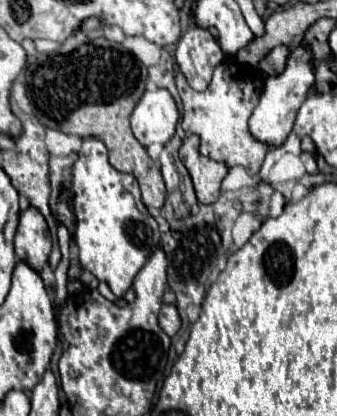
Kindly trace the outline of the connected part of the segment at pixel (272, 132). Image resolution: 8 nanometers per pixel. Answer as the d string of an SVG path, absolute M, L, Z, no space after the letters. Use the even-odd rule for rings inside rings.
M293 46L287 68L281 74L267 78L263 94L259 98L259 104L255 106L255 110L253 110L251 118L249 118L249 132L251 132L251 136L255 140L259 140L259 142L263 142L263 144L267 144L271 148L283 146L285 138L293 130L293 122L295 122L299 106L303 104L309 88L315 84L311 62L313 62L313 54L309 52L309 48Z

